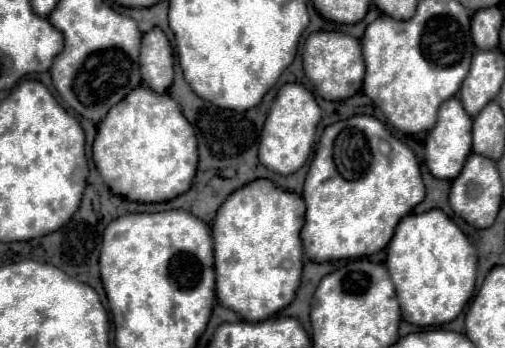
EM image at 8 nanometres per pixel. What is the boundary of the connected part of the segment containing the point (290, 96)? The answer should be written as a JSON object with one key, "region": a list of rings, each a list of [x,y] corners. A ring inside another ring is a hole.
{"region":[[[297,82],[281,86],[263,126],[261,146],[259,146],[261,164],[283,176],[297,172],[307,162],[313,150],[315,130],[319,120],[321,120],[321,108],[315,96],[311,94],[311,90],[307,90],[303,84],[297,84]]]}

